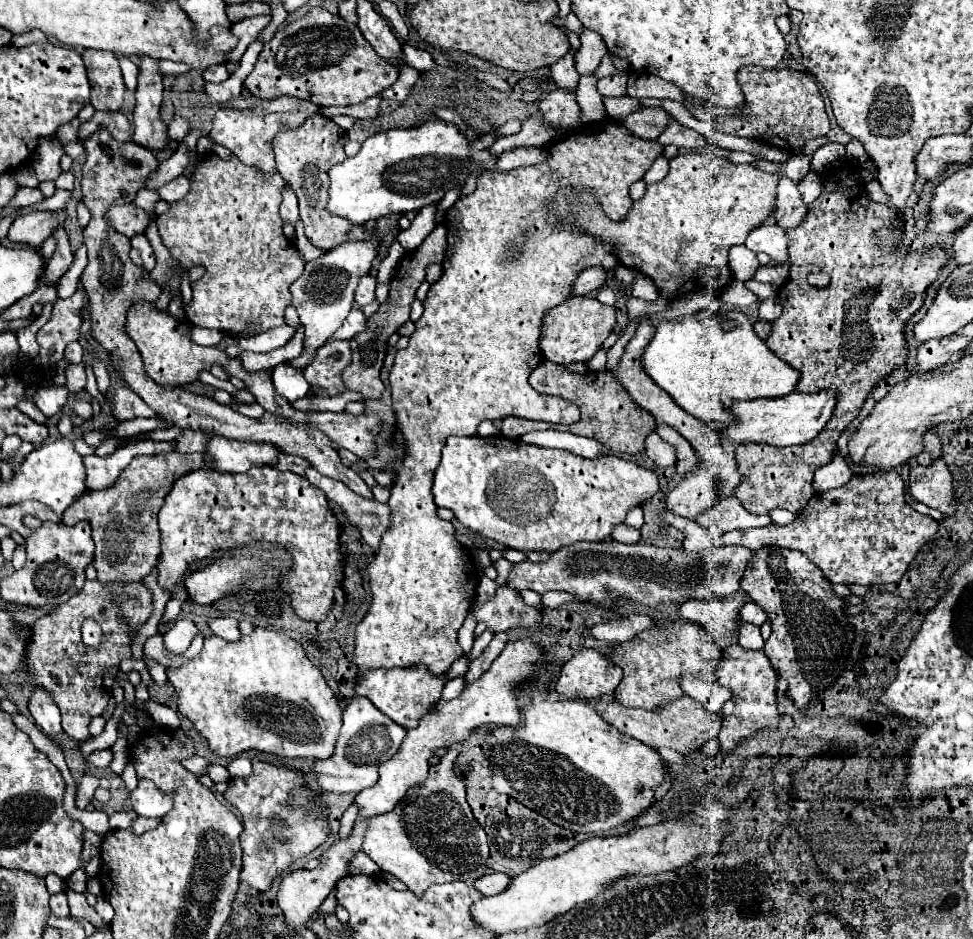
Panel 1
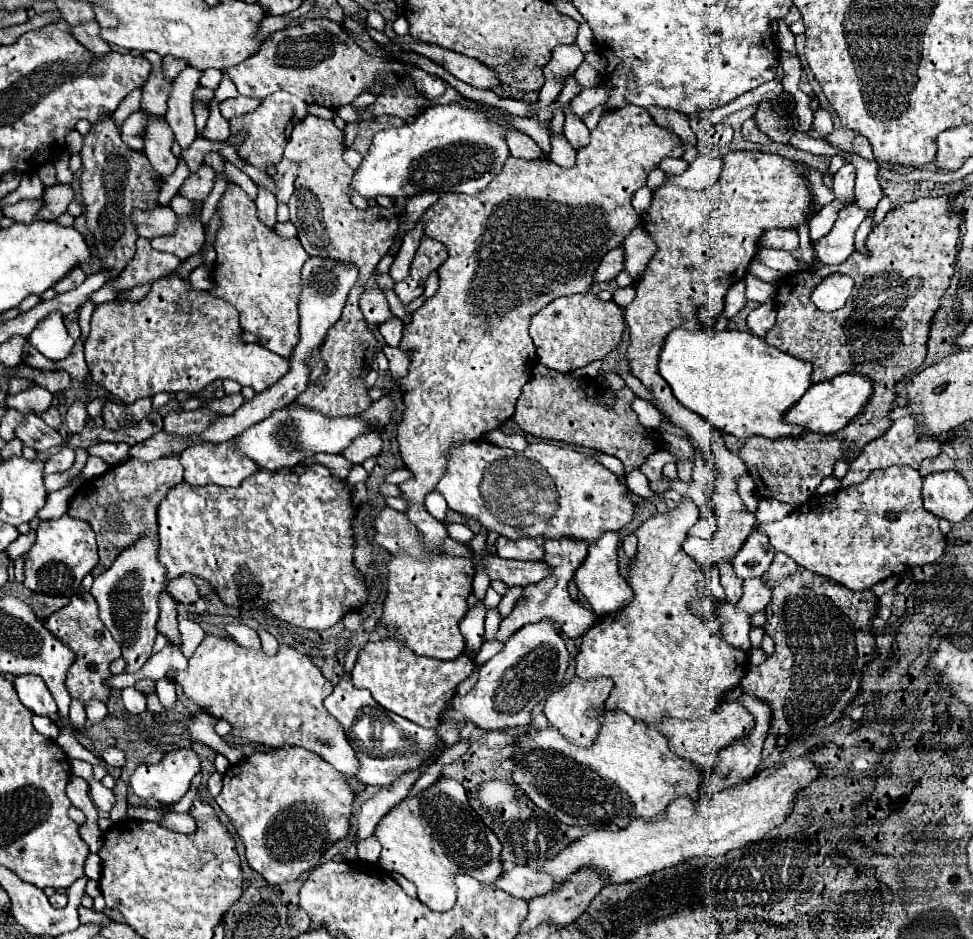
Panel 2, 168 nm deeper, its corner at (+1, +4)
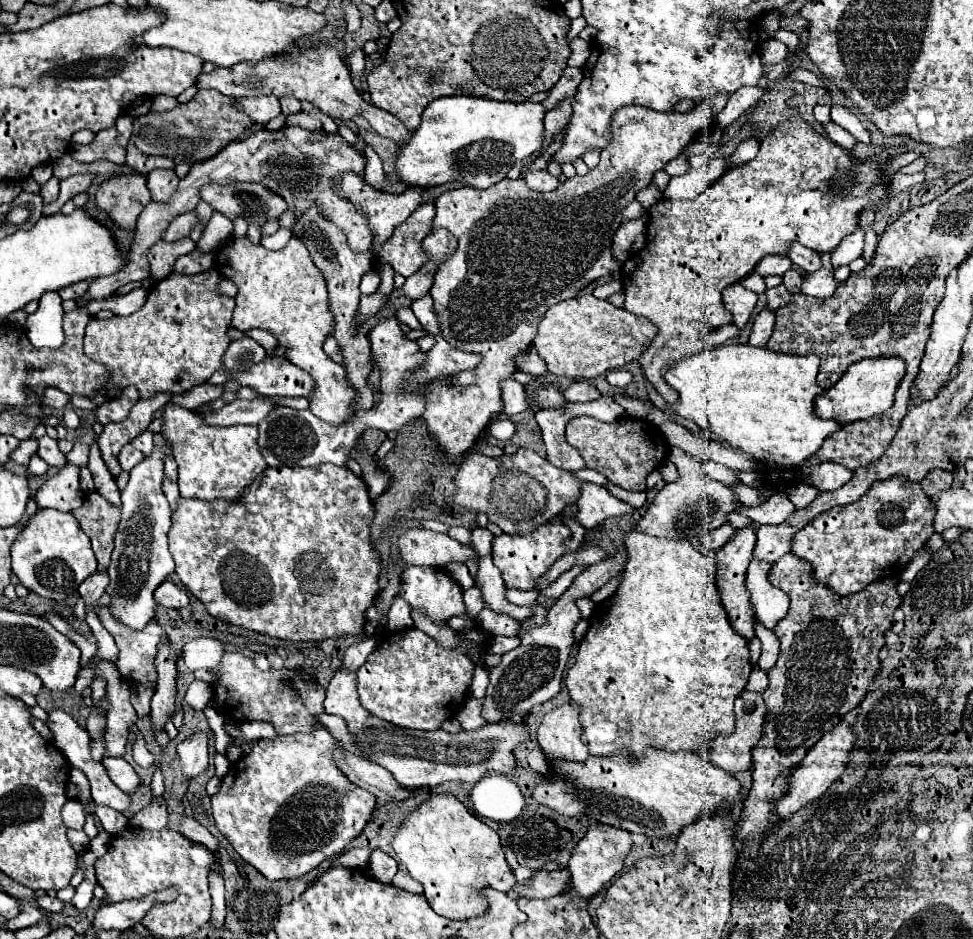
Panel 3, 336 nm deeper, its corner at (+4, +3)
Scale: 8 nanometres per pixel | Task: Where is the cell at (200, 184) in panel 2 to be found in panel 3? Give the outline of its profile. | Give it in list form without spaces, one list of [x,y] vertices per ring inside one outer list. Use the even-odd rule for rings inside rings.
[[[211,183],[201,189],[201,197],[231,221],[243,217],[247,223],[259,227],[263,227],[267,219],[277,221],[287,209],[287,203],[279,199],[279,195],[257,183],[237,183],[227,187]]]

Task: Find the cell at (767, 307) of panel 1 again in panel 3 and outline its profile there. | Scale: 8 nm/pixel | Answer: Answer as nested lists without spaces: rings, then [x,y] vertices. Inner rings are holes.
[[[765,309],[761,311],[755,321],[753,321],[753,331],[751,331],[751,339],[749,339],[749,345],[753,347],[765,347],[771,333],[773,333],[773,325],[775,325],[775,315],[773,311]]]

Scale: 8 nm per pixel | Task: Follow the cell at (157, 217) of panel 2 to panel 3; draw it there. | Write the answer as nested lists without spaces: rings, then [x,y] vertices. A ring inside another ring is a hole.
[[[187,211],[187,213],[175,217],[175,219],[169,223],[163,239],[165,239],[165,241],[177,241],[177,239],[183,239],[183,237],[189,237],[191,229],[193,229],[197,223],[199,223],[197,213],[195,213],[195,211]]]

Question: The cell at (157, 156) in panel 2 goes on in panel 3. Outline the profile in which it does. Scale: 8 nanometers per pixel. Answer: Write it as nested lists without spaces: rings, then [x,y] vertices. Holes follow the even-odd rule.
[[[155,169],[147,175],[147,189],[155,203],[167,203],[179,185],[177,175],[171,169]]]

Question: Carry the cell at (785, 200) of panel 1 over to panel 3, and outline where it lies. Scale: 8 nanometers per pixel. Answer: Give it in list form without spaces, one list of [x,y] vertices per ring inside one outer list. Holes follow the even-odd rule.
[[[790,269],[789,273],[785,273],[783,275],[783,285],[787,288],[787,291],[789,293],[799,293],[801,290],[801,284],[803,281],[803,278],[801,278],[801,274],[798,271],[795,271],[795,269]]]

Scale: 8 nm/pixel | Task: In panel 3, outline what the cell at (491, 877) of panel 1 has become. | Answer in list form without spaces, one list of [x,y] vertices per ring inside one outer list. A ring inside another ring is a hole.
[[[567,869],[559,871],[537,871],[531,879],[531,885],[519,883],[515,887],[515,895],[519,897],[553,897],[569,889],[571,873]]]

